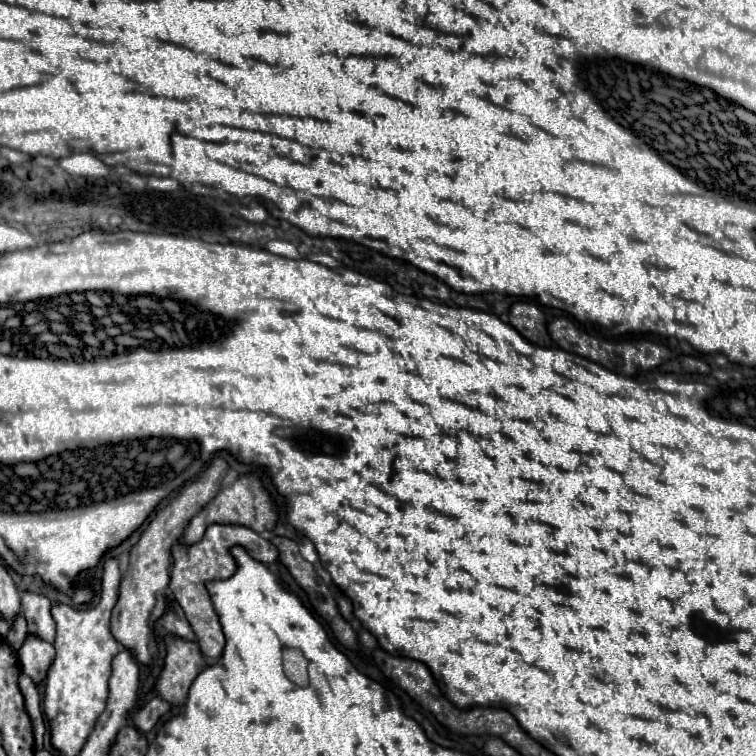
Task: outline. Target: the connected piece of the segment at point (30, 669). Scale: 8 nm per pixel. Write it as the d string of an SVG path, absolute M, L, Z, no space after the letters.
M28 635L22 649L18 651L22 673L26 673L36 685L42 685L48 675L48 667L54 659L54 647L52 643L46 643L38 637Z

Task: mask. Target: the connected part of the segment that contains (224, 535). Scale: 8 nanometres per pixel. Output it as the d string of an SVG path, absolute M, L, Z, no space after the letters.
M210 525L206 529L206 535L202 541L186 547L182 543L176 543L172 547L172 555L174 555L174 567L172 567L172 579L170 579L170 591L174 595L174 599L178 601L178 605L184 609L186 619L190 621L196 637L198 637L198 645L202 649L202 653L210 659L218 659L224 651L224 633L220 627L220 619L218 613L214 611L214 605L210 601L208 589L206 589L206 581L214 581L214 579L228 579L234 575L236 571L236 561L230 553L230 549L234 545L244 547L256 561L264 563L264 565L272 565L278 561L278 549L268 543L266 539L262 539L258 533L254 533L248 527L240 527L240 525Z

